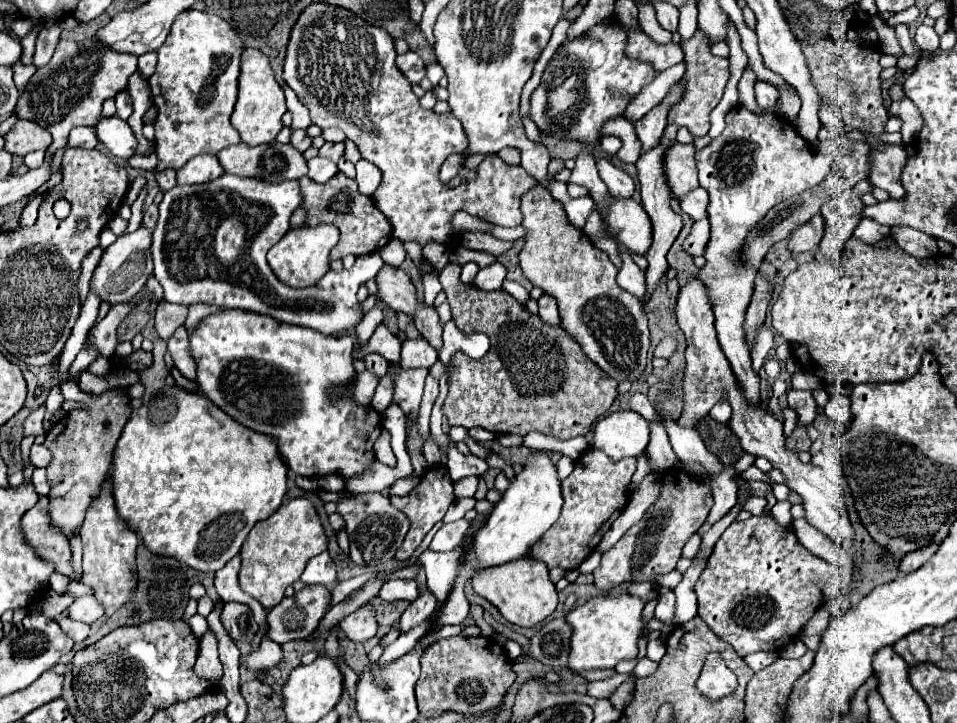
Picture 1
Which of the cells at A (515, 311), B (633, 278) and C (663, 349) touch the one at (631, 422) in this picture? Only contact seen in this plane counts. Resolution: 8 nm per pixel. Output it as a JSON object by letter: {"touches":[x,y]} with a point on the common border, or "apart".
{"A":{"touches":[601,417]},"B":"apart","C":"apart"}

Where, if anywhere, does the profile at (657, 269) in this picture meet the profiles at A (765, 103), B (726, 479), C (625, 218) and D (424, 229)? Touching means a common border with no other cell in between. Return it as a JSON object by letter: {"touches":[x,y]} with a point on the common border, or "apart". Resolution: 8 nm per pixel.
{"A":"apart","B":"apart","C":{"touches":[650,225]},"D":"apart"}

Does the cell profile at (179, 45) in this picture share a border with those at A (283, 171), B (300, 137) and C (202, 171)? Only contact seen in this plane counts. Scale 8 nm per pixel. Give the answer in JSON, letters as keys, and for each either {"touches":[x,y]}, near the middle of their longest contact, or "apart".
{"A":{"touches":[227,147]},"B":"apart","C":{"touches":[196,156]}}

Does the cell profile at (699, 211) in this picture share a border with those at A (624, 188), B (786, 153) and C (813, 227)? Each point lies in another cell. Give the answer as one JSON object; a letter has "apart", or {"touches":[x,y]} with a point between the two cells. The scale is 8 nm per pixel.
{"A":"apart","B":{"touches":[708,199]},"C":"apart"}

